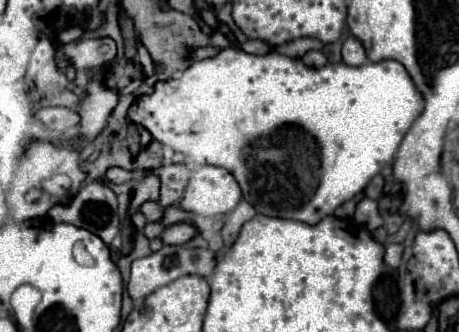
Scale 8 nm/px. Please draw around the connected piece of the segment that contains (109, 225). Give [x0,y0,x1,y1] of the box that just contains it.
[48,181,120,245]

